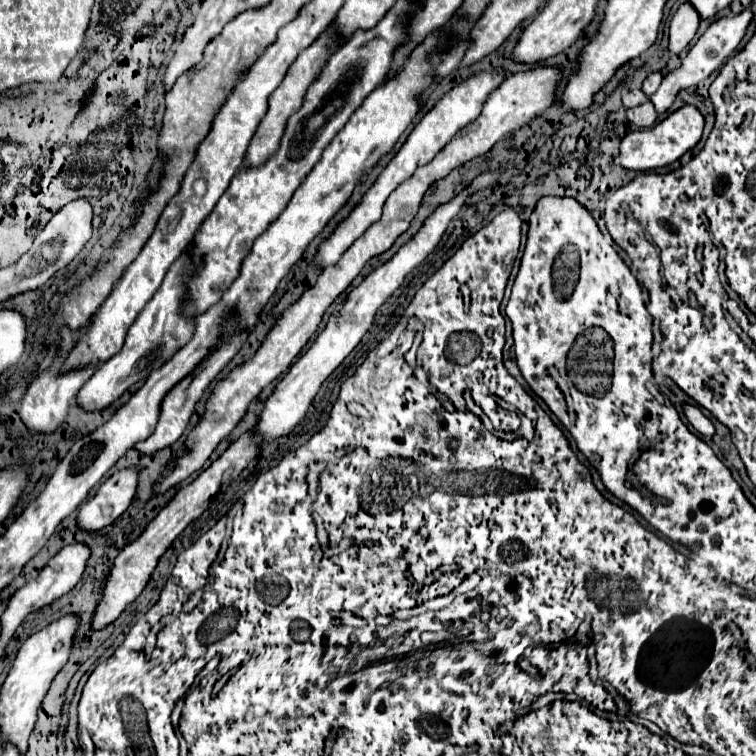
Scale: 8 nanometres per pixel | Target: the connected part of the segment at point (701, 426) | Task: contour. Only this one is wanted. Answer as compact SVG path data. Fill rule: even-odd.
M683 404L683 412L685 412L689 424L691 424L699 434L703 434L703 436L707 436L707 438L713 436L715 428L713 428L711 420L709 420L697 406L693 406L693 404Z

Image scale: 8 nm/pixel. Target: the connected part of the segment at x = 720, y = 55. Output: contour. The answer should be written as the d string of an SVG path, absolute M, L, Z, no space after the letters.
M745 8L745 10L739 12L739 14L723 16L723 18L715 20L715 22L703 32L703 36L697 40L697 44L689 50L689 54L687 54L687 58L681 62L681 66L679 66L677 70L669 72L669 74L663 78L659 90L649 96L649 100L651 100L653 106L655 106L655 110L657 110L659 114L663 114L663 112L673 104L673 100L675 100L675 96L677 96L679 90L697 86L701 80L709 78L711 72L715 72L719 66L723 66L723 62L725 62L725 60L737 50L737 46L741 44L741 40L743 40L743 36L745 36L747 28L749 28L749 24L751 24L751 20L753 20L751 8Z

